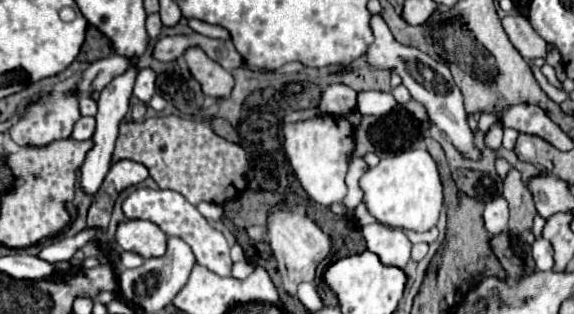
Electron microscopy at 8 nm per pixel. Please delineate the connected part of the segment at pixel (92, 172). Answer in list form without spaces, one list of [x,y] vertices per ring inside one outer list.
[[[132,66],[130,70],[126,70],[122,76],[116,76],[116,78],[100,92],[100,98],[98,98],[98,114],[94,116],[94,118],[96,118],[96,130],[94,130],[94,136],[92,136],[94,146],[92,146],[90,152],[86,154],[84,164],[82,164],[82,168],[80,168],[80,186],[82,186],[82,190],[84,190],[88,196],[94,196],[94,194],[98,192],[98,188],[102,186],[104,176],[106,176],[108,170],[110,170],[112,152],[114,152],[114,144],[116,144],[116,138],[118,138],[118,126],[120,126],[120,122],[124,120],[124,116],[126,116],[126,112],[128,112],[128,108],[130,108],[130,96],[132,96],[134,80],[136,80],[136,66]]]

